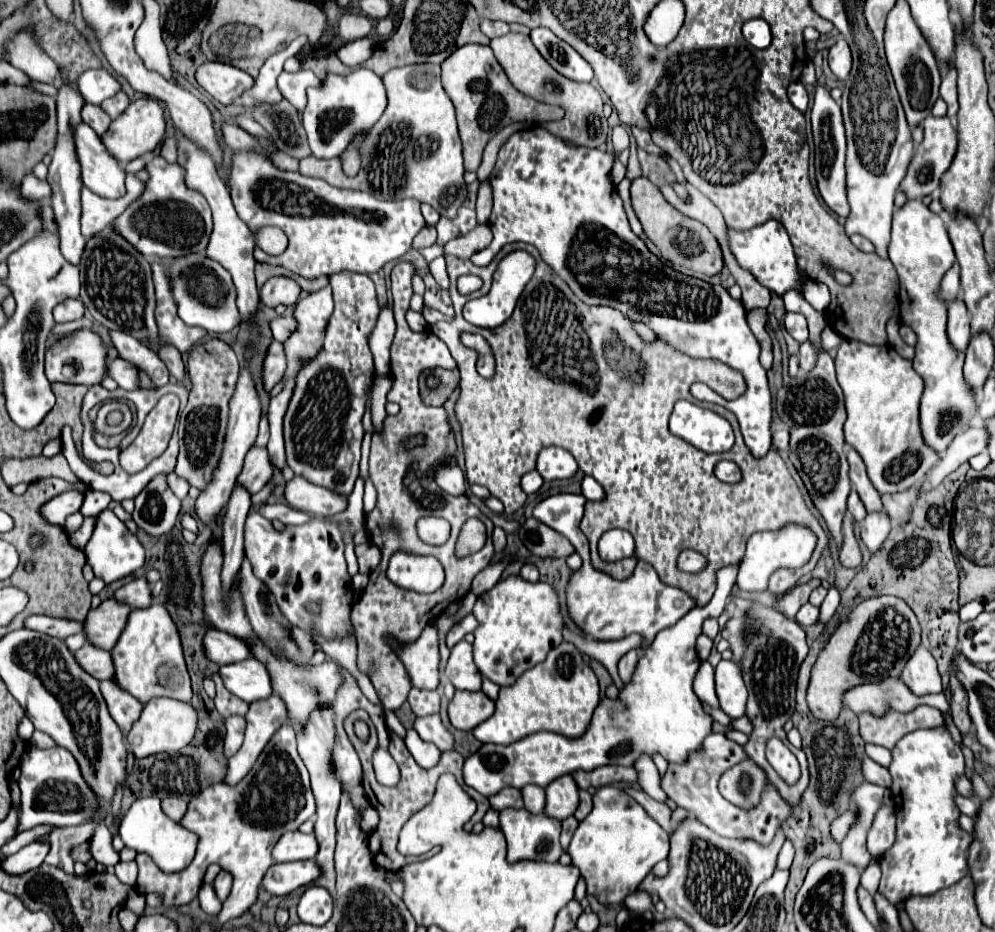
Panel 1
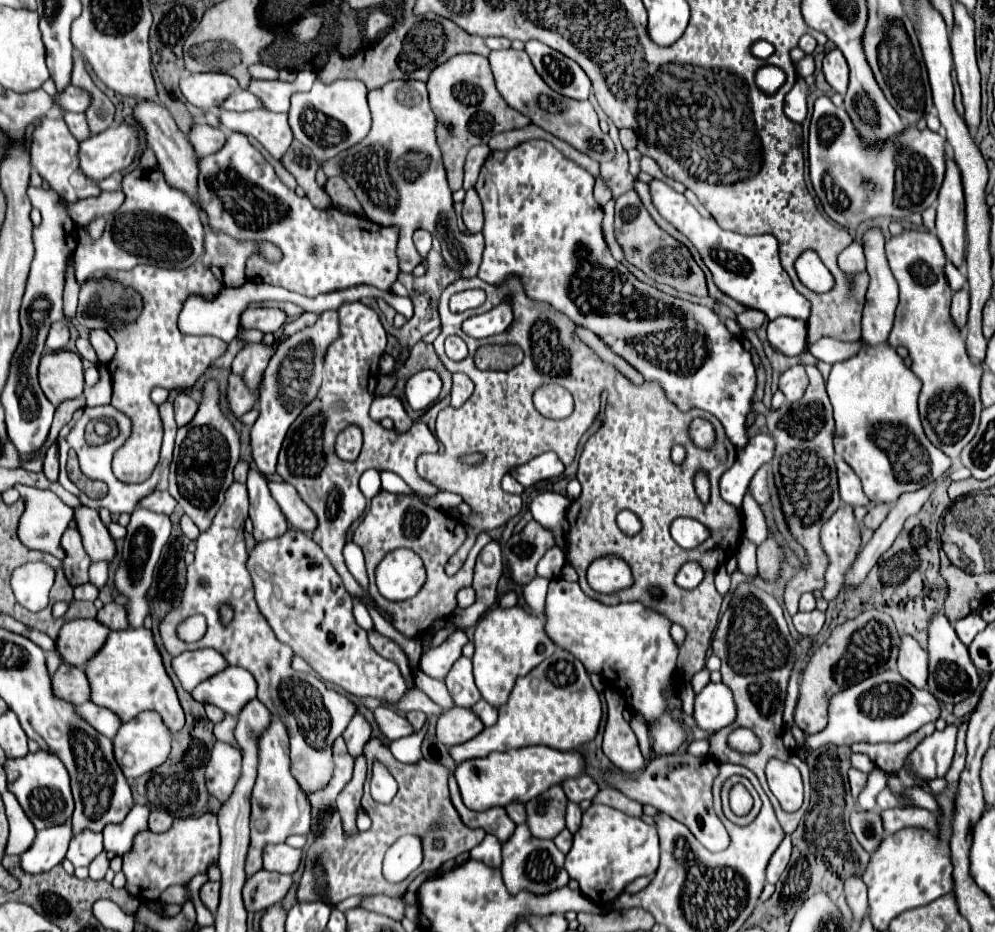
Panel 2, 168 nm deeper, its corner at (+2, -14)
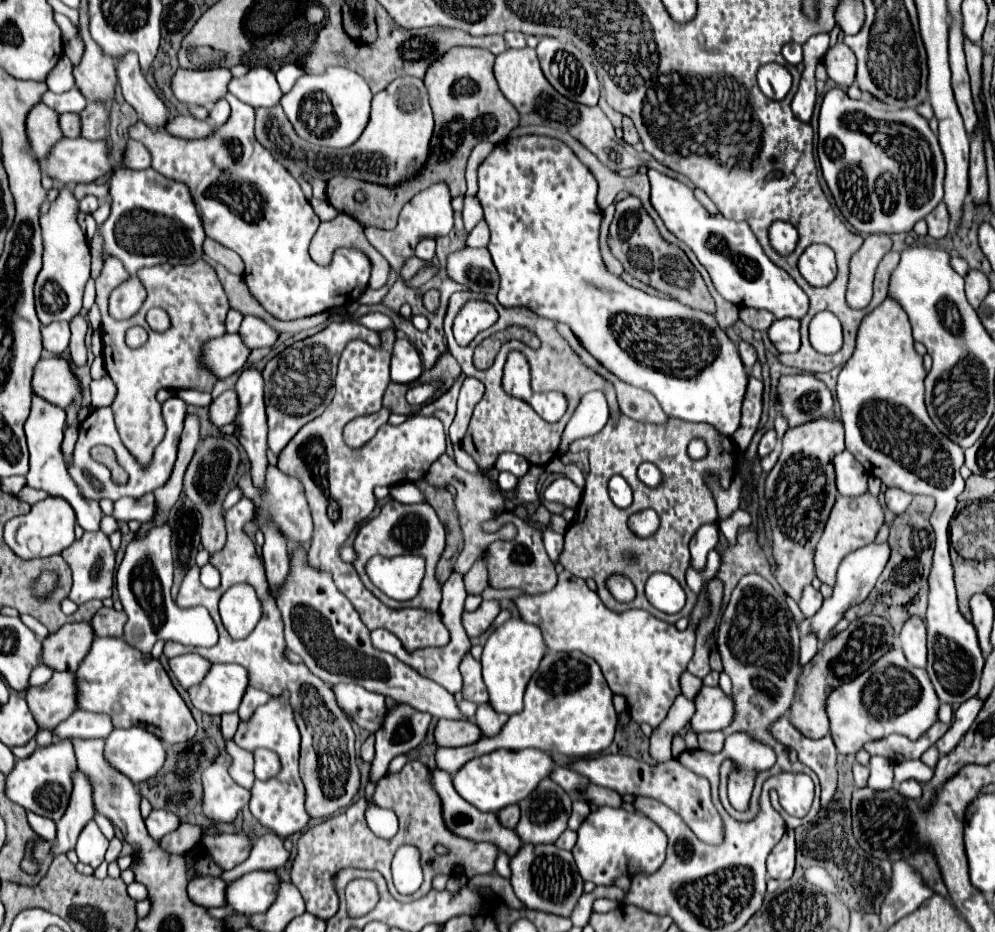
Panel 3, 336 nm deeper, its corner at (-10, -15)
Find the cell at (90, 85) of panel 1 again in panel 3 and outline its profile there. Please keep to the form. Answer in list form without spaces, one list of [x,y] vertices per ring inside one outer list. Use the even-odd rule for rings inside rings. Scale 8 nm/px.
[[[72,88],[64,94],[54,94],[54,92],[46,92],[44,94],[44,104],[50,106],[52,110],[64,114],[64,112],[82,112],[86,108],[86,98],[78,88]]]

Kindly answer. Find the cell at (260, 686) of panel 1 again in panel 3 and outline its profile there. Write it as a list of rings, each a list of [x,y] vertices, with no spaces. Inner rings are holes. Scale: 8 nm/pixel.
[[[212,664],[202,684],[188,690],[192,704],[206,714],[238,712],[248,682],[248,670],[240,664]]]

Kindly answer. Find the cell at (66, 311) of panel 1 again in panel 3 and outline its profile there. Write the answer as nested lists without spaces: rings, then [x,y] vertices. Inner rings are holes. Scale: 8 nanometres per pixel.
[[[56,322],[42,326],[42,342],[44,348],[52,354],[62,354],[70,342],[70,328],[68,322]]]

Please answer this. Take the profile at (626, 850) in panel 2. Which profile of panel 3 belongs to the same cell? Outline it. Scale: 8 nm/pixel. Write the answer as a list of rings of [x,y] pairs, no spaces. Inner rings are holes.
[[[602,806],[592,812],[578,830],[578,842],[572,850],[580,876],[596,886],[614,886],[616,878],[630,874],[654,874],[666,860],[668,836],[642,814],[630,814],[624,808]]]

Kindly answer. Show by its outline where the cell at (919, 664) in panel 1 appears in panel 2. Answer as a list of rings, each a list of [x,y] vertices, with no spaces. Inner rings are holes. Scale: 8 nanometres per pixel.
[[[902,635],[900,649],[898,649],[898,671],[914,687],[920,687],[920,689],[926,687],[928,653],[910,635]]]

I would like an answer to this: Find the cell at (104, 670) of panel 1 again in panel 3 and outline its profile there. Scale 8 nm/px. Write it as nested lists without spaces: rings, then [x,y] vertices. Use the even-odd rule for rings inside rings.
[[[70,670],[54,672],[44,686],[28,690],[26,702],[42,730],[56,728],[62,720],[78,710],[76,674]]]

